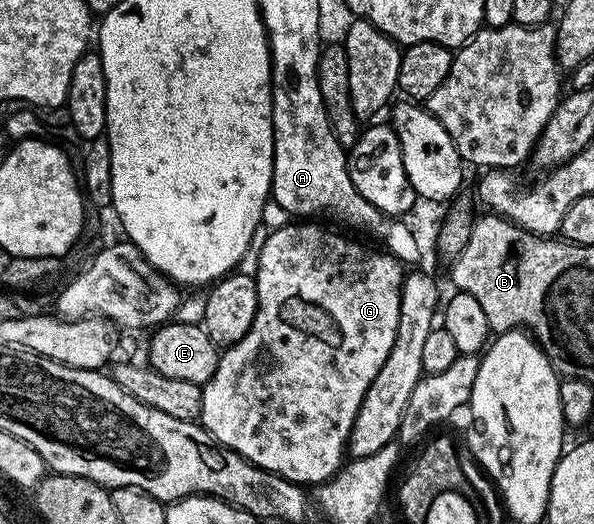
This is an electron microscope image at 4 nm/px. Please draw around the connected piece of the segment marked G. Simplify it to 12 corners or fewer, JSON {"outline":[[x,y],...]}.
{"outline":[[317,223],[259,245],[199,423],[331,480],[399,327],[402,262]]}

